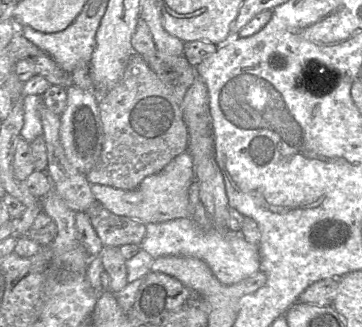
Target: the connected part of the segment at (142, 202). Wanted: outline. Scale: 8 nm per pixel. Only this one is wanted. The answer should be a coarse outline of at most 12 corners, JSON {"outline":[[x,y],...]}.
{"outline":[[186,151],[135,189],[92,185],[107,210],[145,224],[191,217]]}

